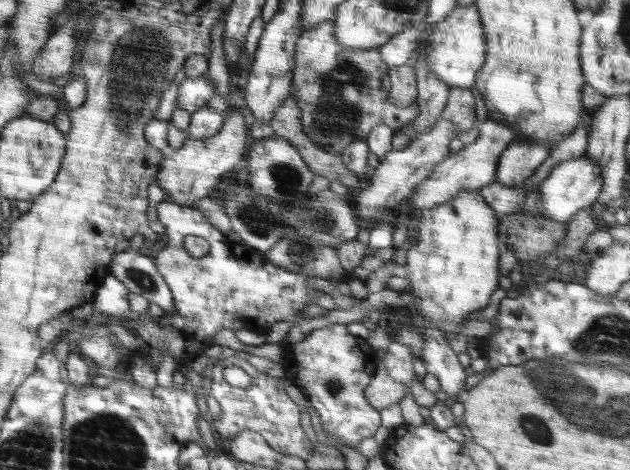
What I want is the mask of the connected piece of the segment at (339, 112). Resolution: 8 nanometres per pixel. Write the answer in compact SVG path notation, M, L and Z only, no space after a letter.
M335 18L325 20L299 36L294 55L293 80L291 92L300 109L302 130L320 149L330 154L340 155L355 140L365 140L370 131L379 124L400 130L415 119L419 109L400 108L388 102L391 89L388 65L381 61L379 47L368 50L341 50L333 35Z

